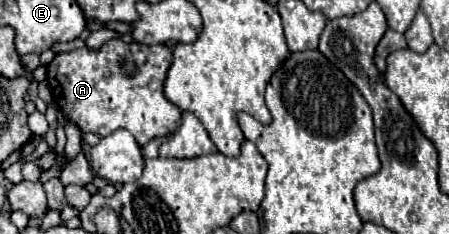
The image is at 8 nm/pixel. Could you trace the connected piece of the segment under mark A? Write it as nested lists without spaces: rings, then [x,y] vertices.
[[[109,39],[99,49],[81,47],[69,53],[57,53],[55,59],[47,65],[47,85],[53,93],[53,101],[59,107],[59,111],[83,133],[91,131],[99,137],[105,137],[115,129],[127,129],[139,145],[145,145],[155,137],[165,137],[173,133],[181,123],[181,109],[171,101],[167,101],[163,95],[163,81],[171,65],[171,59],[173,53],[163,43],[159,45],[135,43],[133,51],[131,43],[125,43],[121,39]]]

